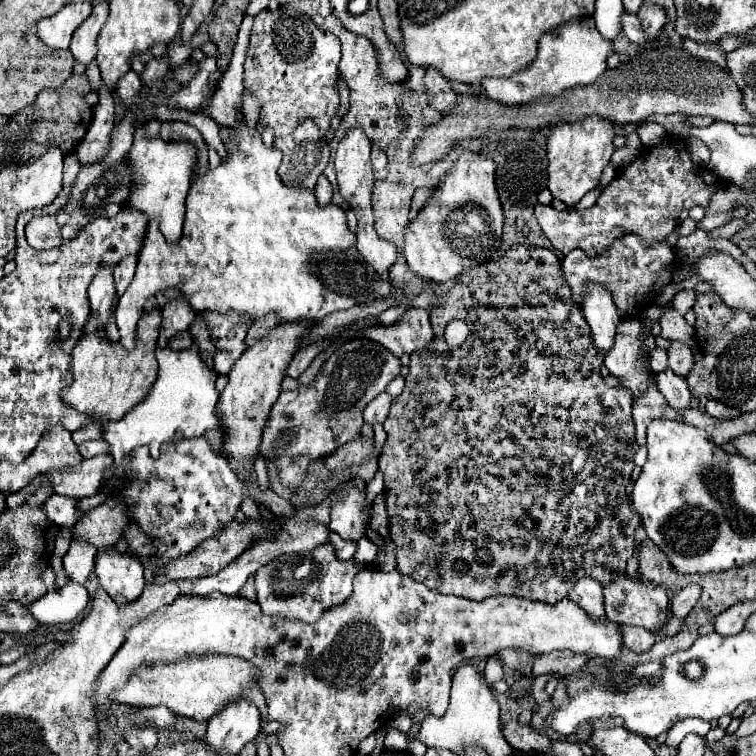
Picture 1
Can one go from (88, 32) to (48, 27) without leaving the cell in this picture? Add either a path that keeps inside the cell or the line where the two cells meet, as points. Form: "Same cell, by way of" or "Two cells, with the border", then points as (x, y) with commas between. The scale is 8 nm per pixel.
Two cells, with the border (69, 49), (73, 33), (90, 16), (93, 3)

